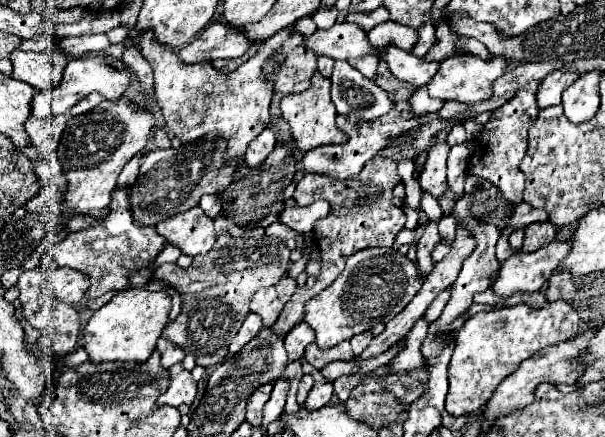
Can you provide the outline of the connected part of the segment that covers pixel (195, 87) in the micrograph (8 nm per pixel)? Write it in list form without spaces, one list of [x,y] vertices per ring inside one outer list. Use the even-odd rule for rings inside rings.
[[[293,27],[279,31],[277,35],[261,43],[259,51],[251,59],[239,65],[233,73],[223,75],[221,71],[215,71],[211,63],[183,63],[177,51],[155,43],[155,35],[151,35],[151,31],[137,31],[137,49],[155,73],[155,101],[161,107],[161,113],[173,135],[187,143],[203,137],[205,133],[217,131],[219,137],[227,139],[227,161],[243,155],[249,141],[253,141],[269,123],[273,81],[267,77],[263,67],[267,63],[279,65],[285,61],[285,57],[277,53],[281,51],[281,45],[289,39],[291,33]]]

